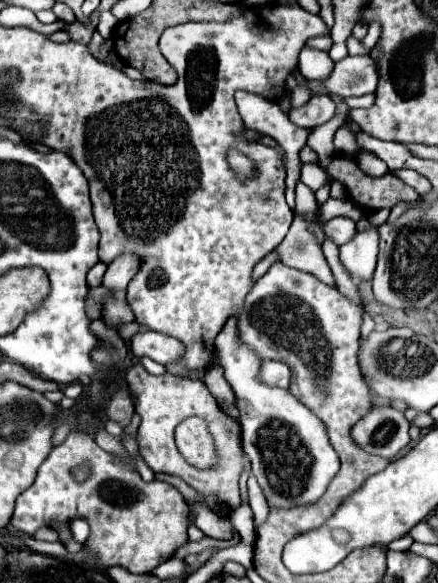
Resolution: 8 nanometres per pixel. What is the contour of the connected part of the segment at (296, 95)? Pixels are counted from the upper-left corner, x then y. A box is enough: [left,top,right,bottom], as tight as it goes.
[291,87,311,109]

